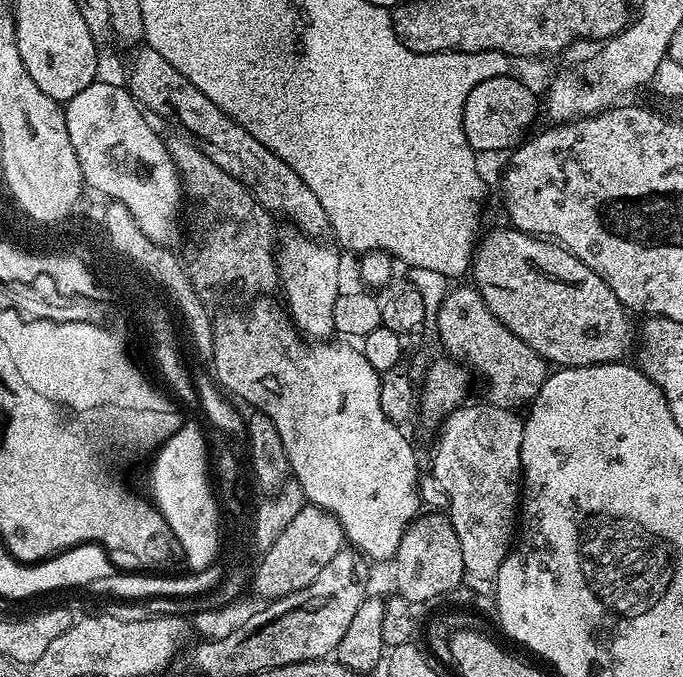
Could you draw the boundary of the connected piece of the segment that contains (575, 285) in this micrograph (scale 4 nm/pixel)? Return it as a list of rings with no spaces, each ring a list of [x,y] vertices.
[[[511,226],[500,228],[483,240],[484,237],[475,245],[470,261],[471,281],[482,294],[490,314],[494,314],[502,326],[518,334],[521,345],[537,352],[549,365],[562,368],[620,362],[631,348],[633,351],[633,317],[624,304],[618,302],[618,294],[614,294],[614,290],[610,290],[610,286],[606,286],[586,262],[547,238],[532,236]]]

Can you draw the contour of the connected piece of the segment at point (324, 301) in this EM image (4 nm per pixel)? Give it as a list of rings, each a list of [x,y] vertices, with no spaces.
[[[291,234],[292,236],[288,236],[279,241],[278,244],[278,267],[280,269],[280,283],[279,287],[282,289],[284,288],[284,296],[288,299],[288,304],[286,303],[286,311],[292,321],[293,324],[296,325],[296,331],[303,334],[309,341],[312,342],[324,342],[329,339],[328,335],[333,335],[336,332],[336,327],[334,326],[334,302],[338,302],[338,298],[340,297],[340,293],[342,291],[342,285],[340,285],[340,256],[341,253],[337,251],[335,247],[334,249],[331,248],[330,245],[324,244],[328,242],[321,242],[319,239],[306,236],[303,234]]]

